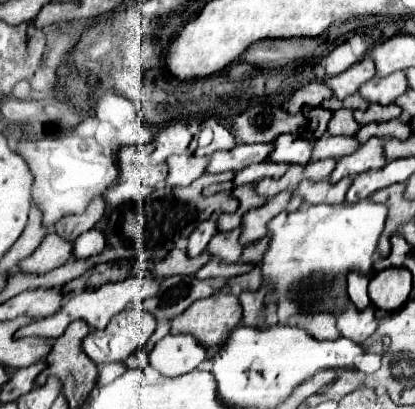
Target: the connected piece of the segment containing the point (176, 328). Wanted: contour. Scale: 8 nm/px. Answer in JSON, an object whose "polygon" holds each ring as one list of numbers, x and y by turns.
{"polygon":[[219,291,199,303,193,303,183,315,171,319,171,333,191,333,205,347,215,347,221,339,237,327,243,309,237,295]]}

